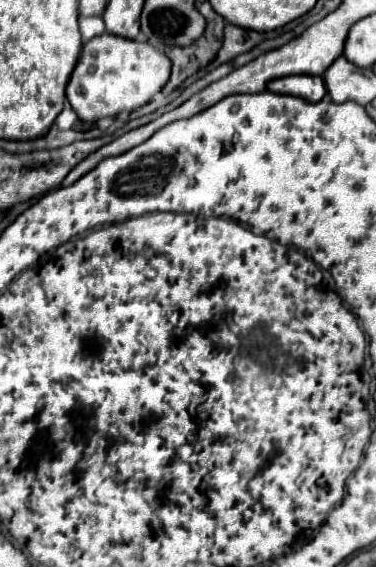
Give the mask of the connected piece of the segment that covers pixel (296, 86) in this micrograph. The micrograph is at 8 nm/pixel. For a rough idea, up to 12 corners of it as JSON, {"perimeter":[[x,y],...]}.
{"perimeter":[[285,76],[267,90],[319,102],[327,94],[321,76]]}

